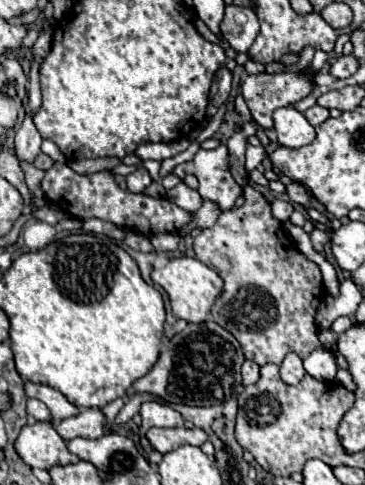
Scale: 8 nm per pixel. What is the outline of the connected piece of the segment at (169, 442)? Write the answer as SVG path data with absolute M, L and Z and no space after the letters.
M174 427L174 429L150 429L146 433L148 441L152 443L152 447L160 453L168 453L178 449L180 445L196 445L200 447L204 441L208 441L208 435L194 427L194 429L184 429L184 427Z

